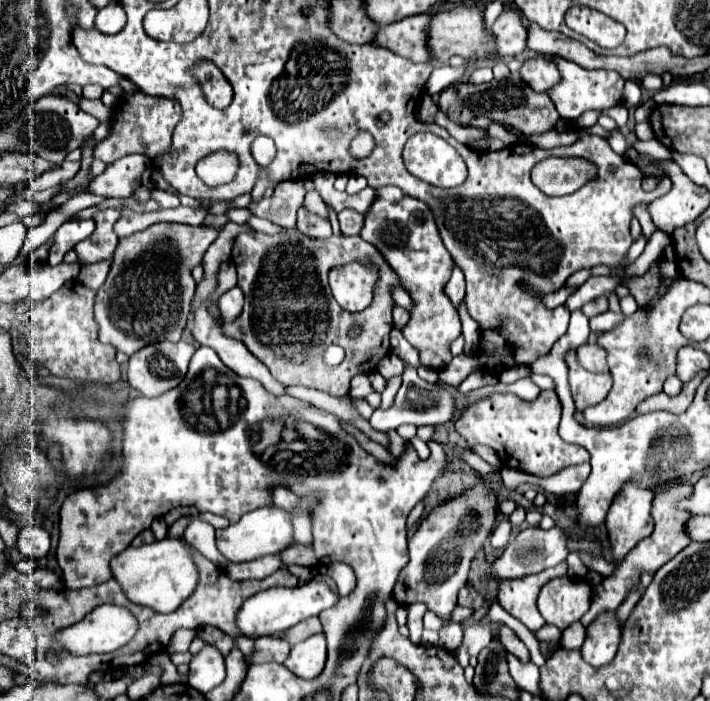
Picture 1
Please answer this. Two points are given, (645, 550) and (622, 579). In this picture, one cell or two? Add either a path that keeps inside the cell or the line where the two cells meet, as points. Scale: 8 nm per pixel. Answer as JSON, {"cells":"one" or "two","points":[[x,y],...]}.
{"cells":"one","points":[[630,561]]}

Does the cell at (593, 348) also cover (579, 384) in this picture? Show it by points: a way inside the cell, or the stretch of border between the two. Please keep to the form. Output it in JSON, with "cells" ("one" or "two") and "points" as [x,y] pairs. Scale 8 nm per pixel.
{"cells":"two","points":[[576,349],[577,358],[579,359],[579,362],[588,371],[599,374],[608,374],[609,372]]}

